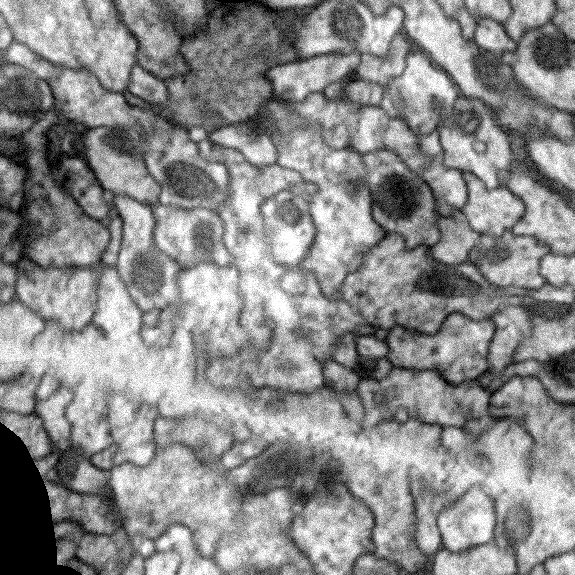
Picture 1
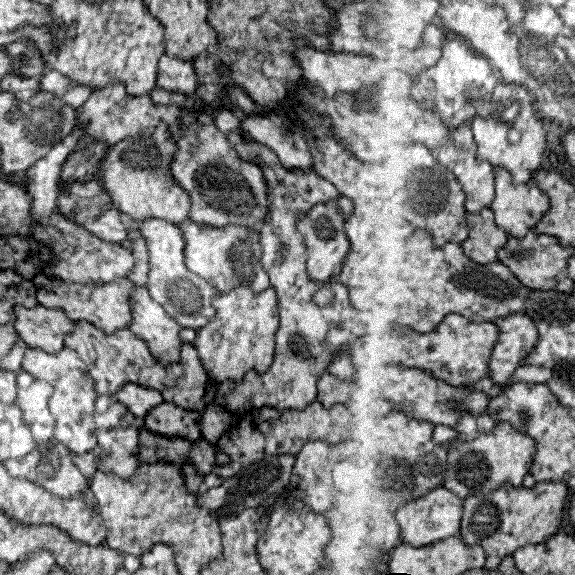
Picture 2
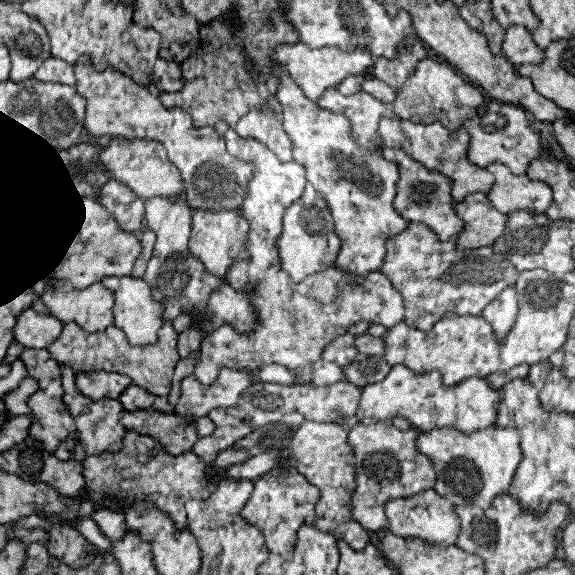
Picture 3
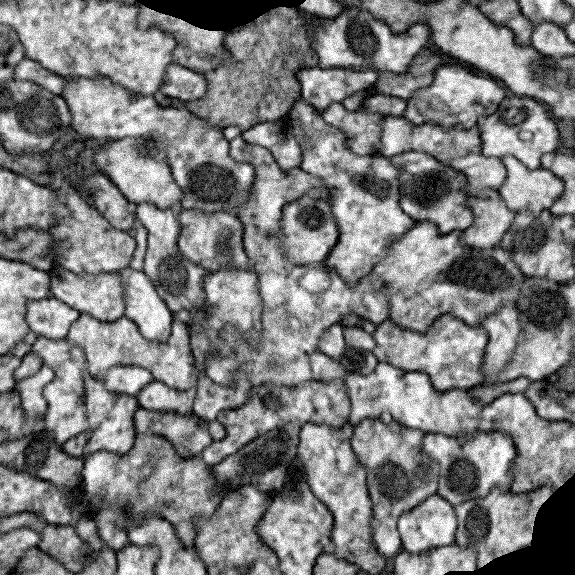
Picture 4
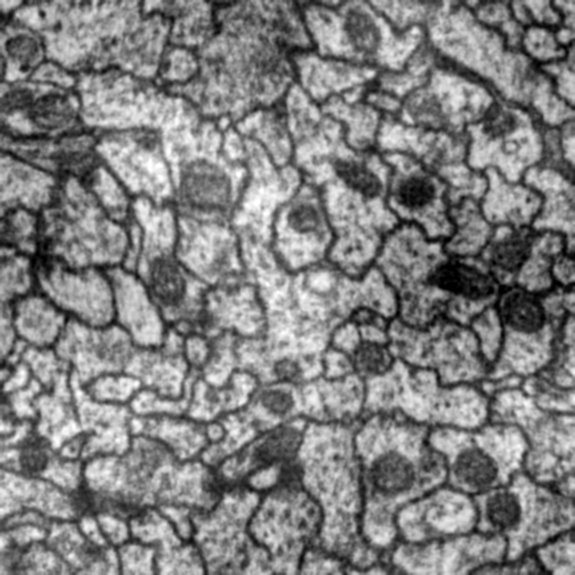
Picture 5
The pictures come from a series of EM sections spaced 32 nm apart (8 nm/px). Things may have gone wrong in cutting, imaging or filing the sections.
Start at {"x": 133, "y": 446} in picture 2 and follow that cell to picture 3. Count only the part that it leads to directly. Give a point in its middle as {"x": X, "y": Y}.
{"x": 100, "y": 421}

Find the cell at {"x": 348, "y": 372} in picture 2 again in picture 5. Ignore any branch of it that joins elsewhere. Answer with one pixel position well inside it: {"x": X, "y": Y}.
{"x": 348, "y": 338}

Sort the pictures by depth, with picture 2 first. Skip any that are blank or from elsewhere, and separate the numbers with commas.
2, 1, 4, 5, 3

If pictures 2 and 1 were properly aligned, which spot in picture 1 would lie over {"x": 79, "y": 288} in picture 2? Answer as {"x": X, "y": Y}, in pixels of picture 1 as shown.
{"x": 58, "y": 273}

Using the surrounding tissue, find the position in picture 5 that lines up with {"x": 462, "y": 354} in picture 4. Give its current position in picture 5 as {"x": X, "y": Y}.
{"x": 461, "y": 353}

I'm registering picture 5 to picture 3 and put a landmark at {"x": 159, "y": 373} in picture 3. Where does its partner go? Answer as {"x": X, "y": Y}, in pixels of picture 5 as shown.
{"x": 169, "y": 375}

